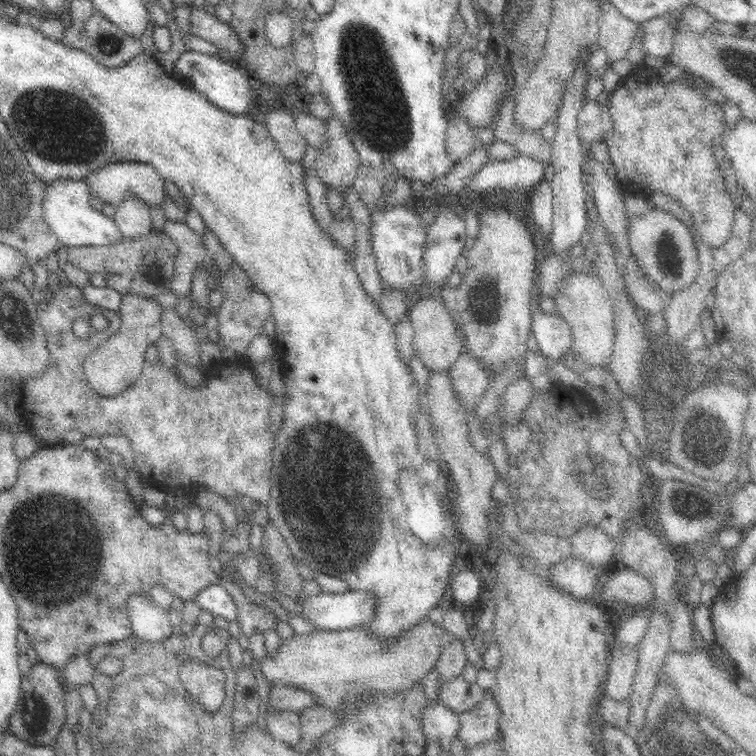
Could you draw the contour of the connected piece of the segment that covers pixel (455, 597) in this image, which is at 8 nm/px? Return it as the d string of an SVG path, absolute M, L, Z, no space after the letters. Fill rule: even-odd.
M460 566L450 578L450 601L457 606L470 605L481 601L482 582L480 575L474 570L466 570Z

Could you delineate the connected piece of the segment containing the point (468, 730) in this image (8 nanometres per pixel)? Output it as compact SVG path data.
M483 689L480 702L468 712L460 713L458 738L467 747L488 742L497 737L500 724L500 705L492 689Z

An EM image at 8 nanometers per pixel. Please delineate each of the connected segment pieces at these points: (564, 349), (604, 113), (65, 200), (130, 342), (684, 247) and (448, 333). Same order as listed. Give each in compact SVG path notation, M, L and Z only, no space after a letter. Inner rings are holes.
M556 312L536 313L533 315L531 330L535 335L537 344L539 345L539 352L546 355L548 359L555 362L560 362L560 358L569 352L573 344L572 327Z
M586 102L578 113L578 135L582 141L607 142L613 131L612 113L608 105Z
M58 177L45 184L42 199L42 218L59 244L63 246L99 246L111 245L121 239L116 223L106 218L101 211L94 209L89 202L87 184L83 179Z
M131 293L121 294L118 306L119 327L116 334L108 338L100 349L90 354L84 362L83 370L90 387L102 397L115 396L136 383L143 370L143 360L150 344L160 335L161 308L156 301Z
M655 207L646 214L646 216L642 216L642 218L630 218L630 249L634 251L634 259L636 262L633 263L633 267L638 271L642 271L646 276L648 276L650 281L654 281L655 286L660 288L661 293L665 295L677 294L681 290L687 289L697 277L699 271L699 254L697 251L697 246L695 244L696 234L689 226L686 226L679 218L672 216L670 213L665 210L656 209Z
M418 296L410 302L408 313L414 327L412 347L415 354L428 369L449 371L458 356L463 353L463 348L456 337L456 328L442 299Z

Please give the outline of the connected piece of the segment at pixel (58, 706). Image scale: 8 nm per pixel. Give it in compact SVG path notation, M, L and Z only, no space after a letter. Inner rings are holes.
M42 662L30 665L29 672L21 680L21 693L16 701L16 706L7 718L7 730L16 738L27 742L30 746L52 746L59 728L65 722L64 699L62 698L63 691L62 685L60 685L62 680L62 673L52 666L48 666Z

